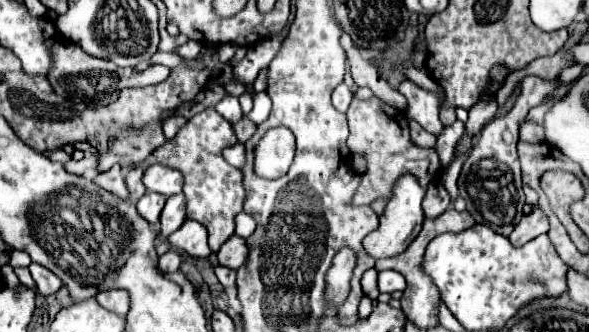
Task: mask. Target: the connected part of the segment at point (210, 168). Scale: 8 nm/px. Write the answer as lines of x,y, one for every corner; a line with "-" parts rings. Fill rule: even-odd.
212,107
194,115
192,119
186,121
186,125
176,133
174,139
166,141
162,147
158,147
152,155
156,157
158,163
162,165
168,165
168,167
174,167
178,171
184,173
184,195
186,195
186,215
188,219
194,219
198,223
204,223
206,229
208,229
208,243
210,243
210,249
212,253
216,253
220,249
220,245
224,241
228,241
232,235
234,235
234,217
236,213
242,211
242,205
244,205
244,185
242,185
242,171
232,167
224,157
222,157
222,151
226,147
232,147
236,145
238,139
234,139
234,127
220,115
216,113

